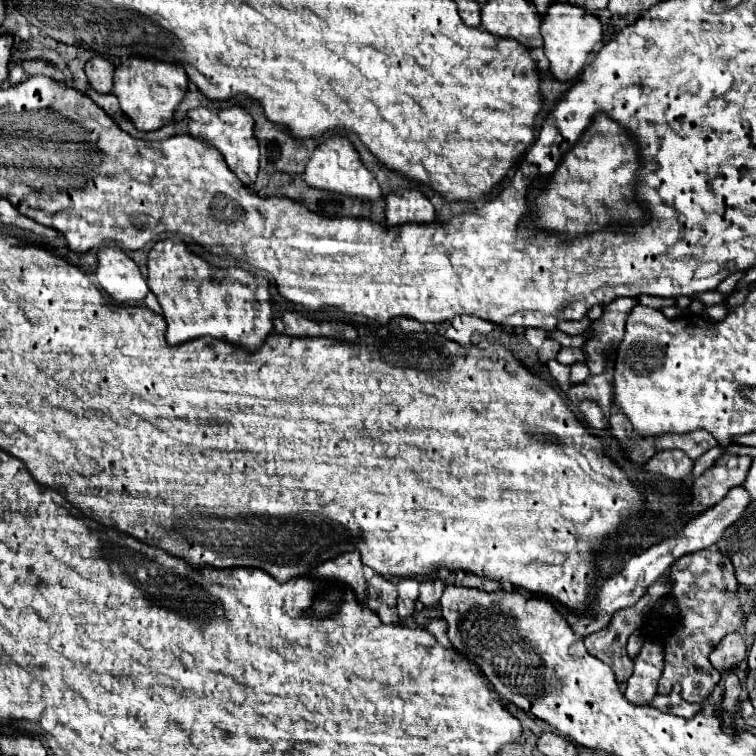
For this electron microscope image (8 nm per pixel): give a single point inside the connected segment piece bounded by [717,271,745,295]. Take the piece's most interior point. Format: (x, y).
(727, 286)

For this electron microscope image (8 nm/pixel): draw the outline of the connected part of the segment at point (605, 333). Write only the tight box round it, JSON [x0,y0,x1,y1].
[583,299,639,375]

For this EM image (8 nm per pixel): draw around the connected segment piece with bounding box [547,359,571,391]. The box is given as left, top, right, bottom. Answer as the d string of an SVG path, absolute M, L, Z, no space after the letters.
M555 359L549 361L547 367L549 367L549 373L551 373L553 381L559 385L559 389L561 389L561 391L567 391L567 389L571 387L571 381L569 381L569 367L557 363Z

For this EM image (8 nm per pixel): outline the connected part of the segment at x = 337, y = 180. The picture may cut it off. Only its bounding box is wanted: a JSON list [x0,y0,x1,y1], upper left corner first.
[305,137,381,199]

